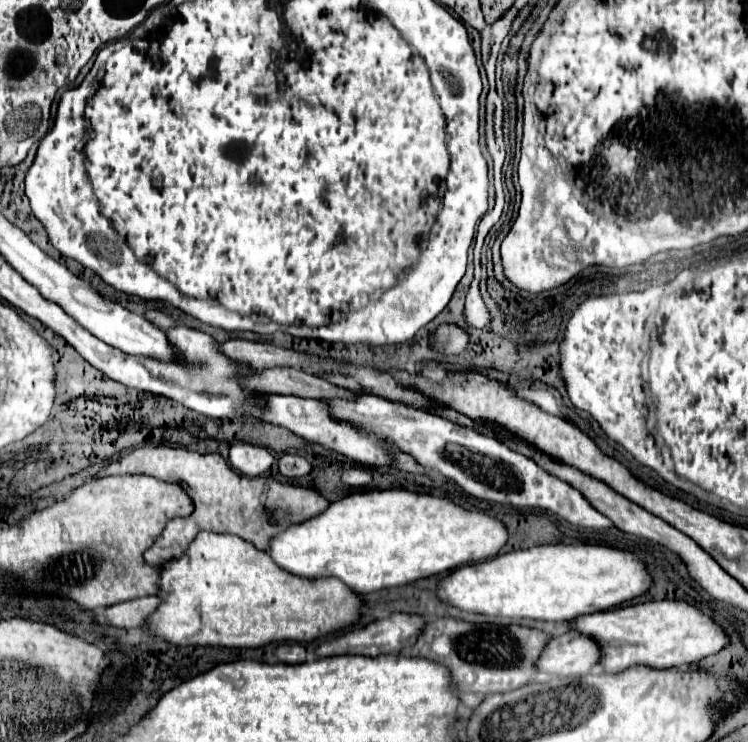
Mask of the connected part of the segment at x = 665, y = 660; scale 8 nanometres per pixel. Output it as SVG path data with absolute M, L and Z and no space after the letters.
M679 599L647 601L631 607L581 615L573 621L571 627L585 635L593 635L601 643L601 665L607 673L619 673L637 663L645 663L657 669L691 665L719 653L731 643L731 637L713 617Z

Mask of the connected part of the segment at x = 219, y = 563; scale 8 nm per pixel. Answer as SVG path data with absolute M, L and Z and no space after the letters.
M199 533L179 559L165 563L161 575L163 605L149 617L147 629L151 635L163 637L177 645L221 645L221 647L261 647L269 643L311 643L319 637L331 635L339 629L355 625L361 617L365 601L337 577L321 577L321 581L307 581L281 569L271 561L267 551L241 541L237 535Z

